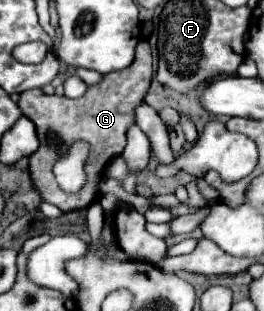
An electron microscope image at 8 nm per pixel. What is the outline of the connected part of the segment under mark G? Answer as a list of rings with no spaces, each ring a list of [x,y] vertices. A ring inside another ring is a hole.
[[[140,40],[136,46],[134,62],[124,70],[106,74],[104,80],[96,86],[90,86],[82,98],[70,100],[66,96],[62,96],[62,98],[60,96],[46,96],[38,88],[26,90],[24,94],[20,94],[18,106],[20,106],[22,114],[36,124],[36,134],[40,140],[40,148],[30,156],[28,168],[30,168],[32,184],[44,202],[58,206],[62,212],[72,212],[72,210],[84,210],[88,204],[92,204],[96,200],[96,196],[92,194],[88,184],[78,194],[66,194],[64,190],[60,190],[56,186],[56,180],[52,174],[54,162],[68,152],[68,146],[72,146],[72,142],[78,142],[78,140],[88,142],[90,156],[86,162],[86,166],[88,166],[86,174],[90,174],[92,182],[96,180],[96,186],[98,186],[98,178],[104,172],[104,166],[112,158],[120,156],[127,145],[126,133],[132,124],[136,124],[136,108],[144,102],[144,98],[148,94],[152,70],[154,68],[152,68],[150,44],[146,40]],[[90,160],[96,160],[96,164],[90,166]]]

